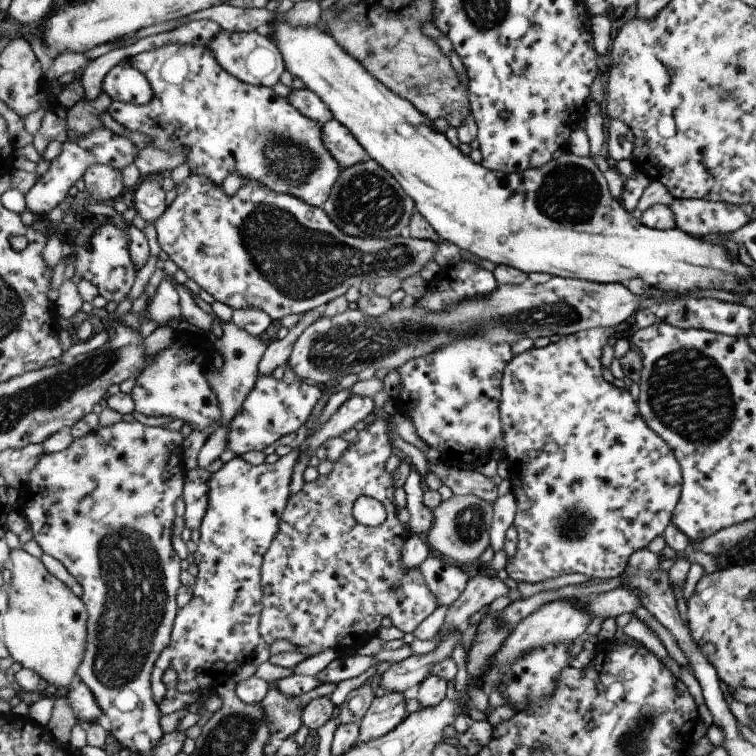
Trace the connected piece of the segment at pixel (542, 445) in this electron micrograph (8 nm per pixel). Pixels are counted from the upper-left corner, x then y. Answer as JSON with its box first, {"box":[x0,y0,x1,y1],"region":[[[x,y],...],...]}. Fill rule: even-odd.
{"box":[500,328,681,582],"region":[[[592,328],[576,332],[569,336],[561,336],[556,343],[537,348],[533,346],[524,353],[519,353],[505,369],[502,379],[502,399],[500,402],[501,422],[504,424],[505,455],[509,460],[509,481],[511,491],[516,496],[517,512],[514,526],[518,531],[516,553],[506,572],[509,580],[518,582],[543,582],[551,578],[559,578],[563,574],[581,573],[589,578],[617,578],[629,566],[629,560],[635,552],[647,548],[657,536],[662,536],[664,528],[671,522],[671,513],[677,504],[681,492],[681,472],[679,464],[671,452],[671,448],[657,436],[657,432],[649,426],[640,413],[640,405],[629,394],[628,389],[618,388],[604,376],[601,356],[611,336],[618,337],[614,328]]]}

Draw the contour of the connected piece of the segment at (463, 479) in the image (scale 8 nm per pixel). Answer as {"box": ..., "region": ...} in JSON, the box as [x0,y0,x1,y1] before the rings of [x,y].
{"box":[428,461,499,504],"region":[[[443,461],[437,464],[428,463],[428,466],[429,472],[437,475],[455,495],[478,496],[491,502],[491,504],[495,504],[499,500],[498,484],[481,472],[449,466]]]}

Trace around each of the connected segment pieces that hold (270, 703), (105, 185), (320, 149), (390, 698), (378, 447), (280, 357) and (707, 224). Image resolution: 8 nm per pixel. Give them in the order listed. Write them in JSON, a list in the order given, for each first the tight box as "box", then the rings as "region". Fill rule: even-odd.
[{"box":[262,681,337,745],"region":[[[271,681],[269,694],[263,700],[262,705],[267,714],[267,724],[271,730],[271,742],[276,745],[282,743],[285,738],[304,734],[303,712],[305,708],[315,700],[324,696],[330,696],[337,690],[337,683],[322,683],[311,692],[303,696],[287,696],[283,694],[275,681]]]},{"box":[83,164,125,203],"region":[[[95,164],[89,167],[83,180],[85,190],[90,194],[91,200],[98,203],[122,196],[125,186],[123,186],[121,175],[121,170],[113,166]]]},{"box":[108,44,344,207],"region":[[[169,44],[142,52],[128,62],[152,81],[155,96],[146,105],[111,103],[108,113],[127,130],[133,128],[133,132],[149,136],[158,150],[185,150],[191,173],[209,176],[213,184],[223,186],[228,172],[236,171],[243,180],[257,180],[269,190],[300,197],[313,206],[322,207],[328,202],[344,168],[327,148],[324,125],[299,112],[285,97],[276,95],[271,87],[253,85],[228,73],[207,45]]]},{"box":[357,692,409,744],"region":[[[385,692],[382,697],[375,697],[369,712],[360,723],[357,744],[387,736],[408,717],[407,714],[409,715],[409,710],[405,694]]]},{"box":[260,418,441,659],"region":[[[377,418],[358,432],[357,440],[349,444],[347,452],[335,463],[331,474],[320,474],[317,480],[305,482],[299,492],[291,494],[284,518],[281,519],[280,534],[265,555],[262,567],[264,612],[260,633],[269,646],[275,640],[288,640],[305,659],[330,648],[357,653],[371,638],[377,636],[383,618],[390,618],[392,624],[404,633],[413,632],[441,606],[420,568],[407,570],[401,562],[401,550],[412,533],[399,520],[400,510],[393,504],[397,484],[387,470],[387,460],[393,456],[395,448],[391,441],[390,420]],[[359,496],[375,497],[385,504],[388,517],[381,526],[368,527],[353,518],[353,504]]]},{"box":[259,311,318,376],"region":[[[313,311],[305,313],[303,318],[301,318],[301,322],[295,328],[291,328],[283,339],[276,339],[270,343],[259,365],[260,376],[272,376],[273,370],[277,366],[287,365],[291,354],[293,354],[295,342],[303,334],[303,330],[309,328],[311,324],[315,324],[318,318],[317,314],[313,314]]]},{"box":[669,199,752,236],"region":[[[674,199],[669,204],[675,226],[691,236],[726,234],[752,219],[751,204],[727,204],[703,199]]]}]

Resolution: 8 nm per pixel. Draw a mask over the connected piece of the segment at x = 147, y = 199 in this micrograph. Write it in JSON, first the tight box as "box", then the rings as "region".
{"box":[134,177,167,222],"region":[[[158,177],[146,178],[134,188],[135,209],[146,222],[154,222],[161,218],[167,210],[167,196]]]}

